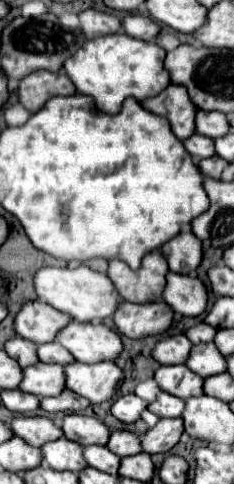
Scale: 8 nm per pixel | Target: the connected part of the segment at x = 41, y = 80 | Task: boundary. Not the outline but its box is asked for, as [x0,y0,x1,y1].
[17,71,75,113]

